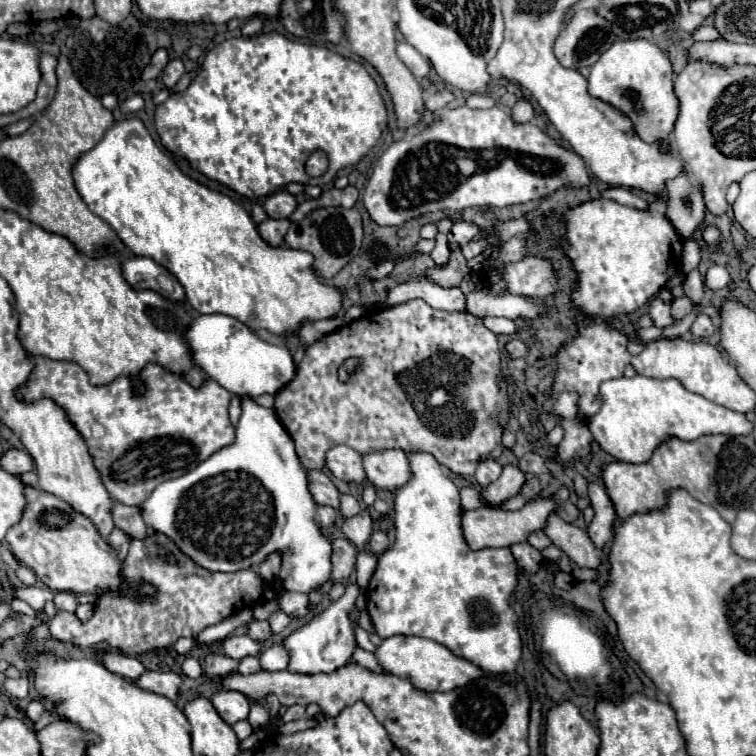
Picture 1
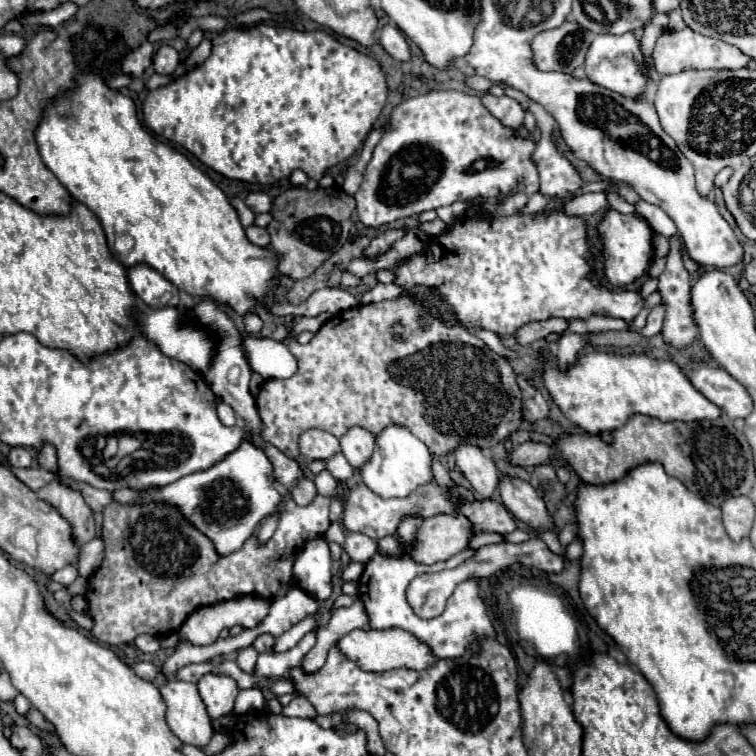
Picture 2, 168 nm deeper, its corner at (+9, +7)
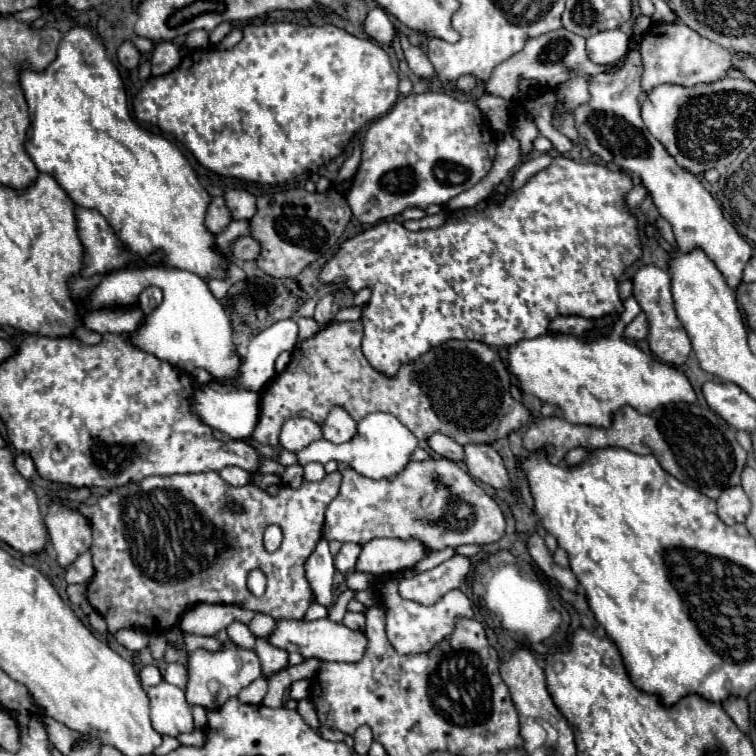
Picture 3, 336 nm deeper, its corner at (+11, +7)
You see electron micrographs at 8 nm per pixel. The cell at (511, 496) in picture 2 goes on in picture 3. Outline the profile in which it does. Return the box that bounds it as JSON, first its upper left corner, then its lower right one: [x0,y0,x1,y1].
[464,444,514,490]

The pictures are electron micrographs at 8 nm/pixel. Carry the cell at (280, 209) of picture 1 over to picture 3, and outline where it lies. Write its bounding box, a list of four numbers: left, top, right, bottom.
[226,190,256,220]

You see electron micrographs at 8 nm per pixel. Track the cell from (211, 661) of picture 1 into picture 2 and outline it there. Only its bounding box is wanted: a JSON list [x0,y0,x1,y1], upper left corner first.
[160,680,212,746]

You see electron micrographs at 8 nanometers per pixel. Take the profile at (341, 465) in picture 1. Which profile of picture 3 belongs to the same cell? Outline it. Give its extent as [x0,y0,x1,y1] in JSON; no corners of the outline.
[280,418,324,452]

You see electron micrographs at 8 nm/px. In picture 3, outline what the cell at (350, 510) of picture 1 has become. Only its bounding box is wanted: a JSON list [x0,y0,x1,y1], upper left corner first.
[304,462,326,480]

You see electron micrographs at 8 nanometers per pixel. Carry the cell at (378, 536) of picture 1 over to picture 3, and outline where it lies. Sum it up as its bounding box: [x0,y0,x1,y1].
[334,542,362,572]

